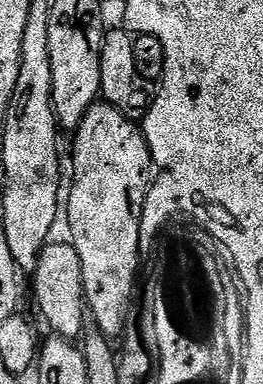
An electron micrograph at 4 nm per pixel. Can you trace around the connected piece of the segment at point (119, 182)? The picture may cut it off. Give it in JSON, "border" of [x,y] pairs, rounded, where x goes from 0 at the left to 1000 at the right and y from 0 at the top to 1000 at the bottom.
{"border":[[[365,268],[331,289],[297,333],[274,346],[281,474],[270,482],[262,474],[259,510],[243,523],[243,576],[266,583],[259,628],[278,638],[289,664],[304,664],[327,799],[350,828],[354,854],[422,883],[445,883],[475,862],[479,823],[494,815],[494,792],[510,784],[510,750],[525,742],[525,659],[544,656],[532,581],[555,526],[563,464],[578,451],[570,385],[555,378],[555,354],[513,318],[506,326],[494,315],[506,313],[483,297],[399,268]]]}

